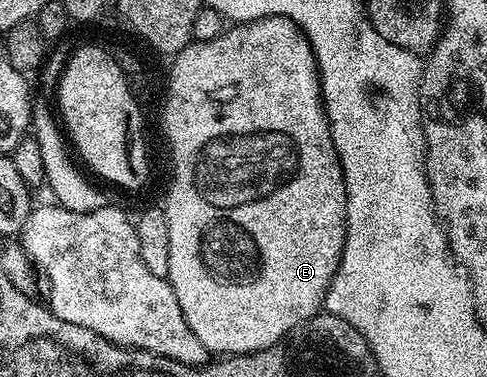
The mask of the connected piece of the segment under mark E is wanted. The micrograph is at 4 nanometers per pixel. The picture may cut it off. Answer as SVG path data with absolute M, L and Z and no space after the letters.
M259 18L256 22L232 25L230 28L224 29L223 34L213 40L192 41L184 50L174 55L172 62L175 63L171 66L171 83L167 86L167 107L163 110L163 126L167 129L167 142L171 145L171 162L175 165L175 175L171 178L171 187L167 190L167 202L165 201L167 223L169 224L169 272L166 279L173 288L173 296L177 298L177 304L181 306L181 312L187 321L188 328L193 332L193 336L197 336L197 340L201 340L201 344L208 352L215 356L254 354L257 350L264 350L275 342L281 341L296 326L303 325L308 318L313 318L320 313L323 298L327 294L329 284L343 255L343 244L347 231L347 193L345 192L343 169L339 163L339 154L331 139L331 125L328 124L327 114L323 110L323 96L319 89L319 67L315 64L315 57L303 31L287 18Z

